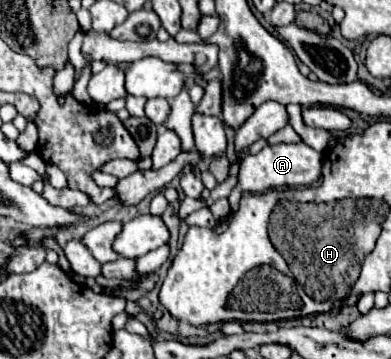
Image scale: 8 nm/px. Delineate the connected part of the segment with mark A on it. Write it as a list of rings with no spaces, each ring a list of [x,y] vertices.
[[[278,143],[268,145],[256,155],[246,155],[240,165],[238,187],[250,193],[262,193],[276,187],[298,187],[298,185],[312,185],[322,175],[322,153],[314,151],[306,143]]]

